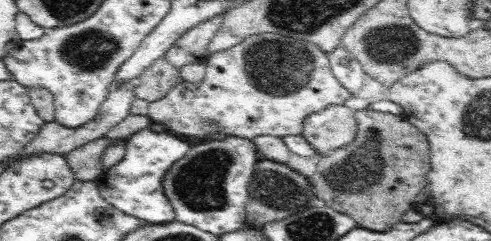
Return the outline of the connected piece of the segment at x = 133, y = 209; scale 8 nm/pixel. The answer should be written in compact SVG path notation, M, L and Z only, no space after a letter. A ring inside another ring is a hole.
M149 128L129 136L125 144L126 153L121 161L94 179L102 198L123 213L147 220L148 223L176 221L175 208L164 193L162 180L172 164L187 155L191 144L169 131L157 133Z

